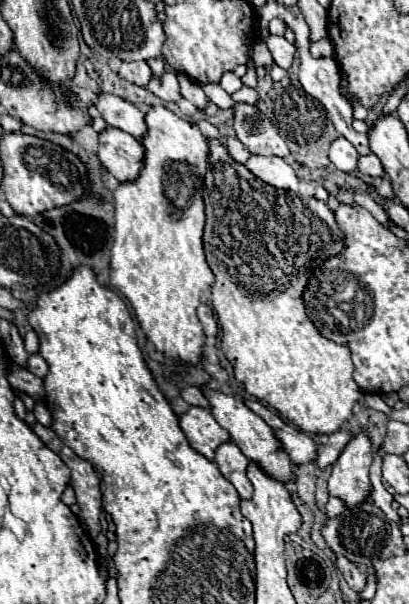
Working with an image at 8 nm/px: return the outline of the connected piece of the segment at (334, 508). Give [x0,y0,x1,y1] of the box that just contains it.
[326,498,344,518]

